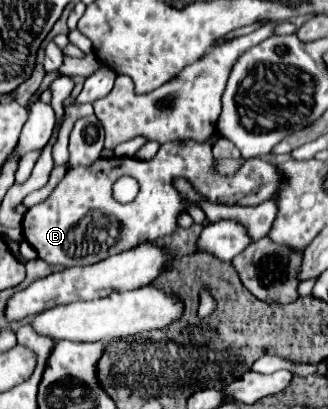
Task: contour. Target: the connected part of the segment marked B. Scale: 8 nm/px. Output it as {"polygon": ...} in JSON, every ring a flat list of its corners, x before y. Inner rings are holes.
{"polygon":[[216,130,210,142,176,140,163,144,152,160,138,158,100,158,92,168,76,168,64,176,50,198,38,206,28,208,22,220,24,238,38,252,38,258,48,264,82,266,94,264,118,252,124,252,142,240,160,240,176,230,176,218,184,212,184,198,172,186,174,176,188,178,200,194,218,204,256,206,274,198,284,186,282,172,260,158,248,160,236,174,220,176,212,170,212,144,220,138],[120,176,134,176,140,180,140,192,134,202,120,204,112,198,112,184]]}

